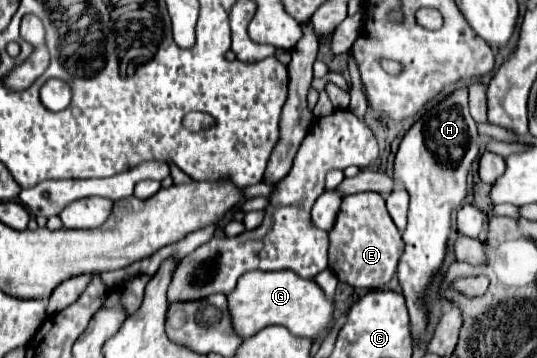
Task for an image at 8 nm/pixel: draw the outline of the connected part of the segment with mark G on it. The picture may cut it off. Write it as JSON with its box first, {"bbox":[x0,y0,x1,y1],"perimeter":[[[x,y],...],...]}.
{"bbox":[227,271,333,341],"perimeter":[[[247,271],[245,275],[239,277],[237,287],[227,295],[227,305],[229,305],[233,329],[235,329],[237,337],[241,337],[241,339],[255,335],[263,327],[283,325],[297,337],[311,337],[311,339],[319,341],[329,333],[327,325],[331,325],[331,315],[333,315],[333,301],[329,301],[325,297],[321,287],[313,279],[297,277],[293,271]]]}

